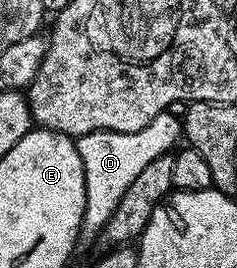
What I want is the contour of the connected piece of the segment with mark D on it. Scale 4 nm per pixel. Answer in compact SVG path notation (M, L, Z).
M167 111L156 115L156 119L148 123L148 127L135 133L99 131L85 133L83 137L77 138L76 144L80 151L80 159L84 163L86 184L85 224L102 226L112 215L112 211L116 211L116 203L124 199L124 191L132 187L132 179L136 179L136 175L140 175L140 171L144 171L144 167L148 167L152 159L167 156L179 144L177 141L180 141L182 136L181 120Z

